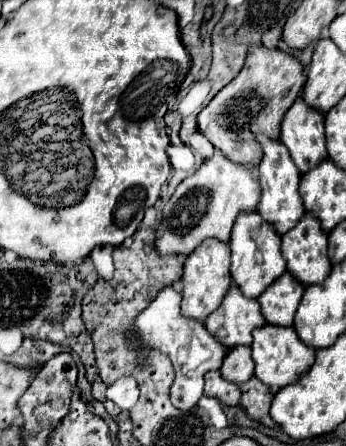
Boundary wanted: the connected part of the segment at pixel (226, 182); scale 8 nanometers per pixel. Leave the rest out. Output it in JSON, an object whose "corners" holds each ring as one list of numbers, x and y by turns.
{"corners":[[214,152,196,174,182,180,164,206,162,224,156,232,156,248,160,254,190,254,206,238,218,238,222,242,230,240,232,224,238,212,254,210,260,202,260,182,256,166,234,164,226,160,222,152]]}

